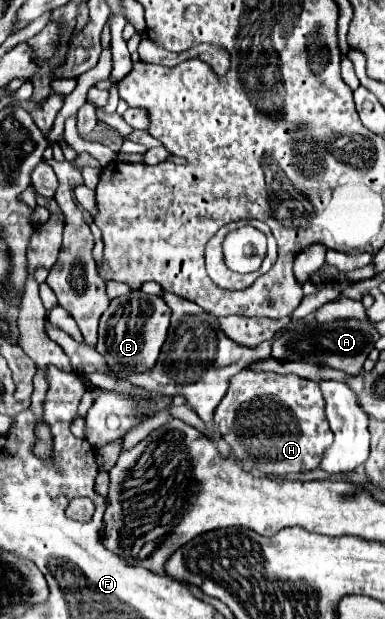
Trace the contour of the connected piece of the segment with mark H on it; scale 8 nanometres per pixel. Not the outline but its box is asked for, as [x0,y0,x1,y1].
[214,370,332,474]

